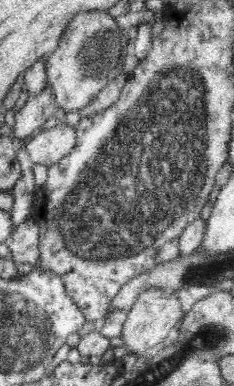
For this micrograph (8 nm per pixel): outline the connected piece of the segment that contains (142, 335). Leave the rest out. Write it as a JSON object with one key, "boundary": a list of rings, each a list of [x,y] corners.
{"boundary":[[[147,289],[138,295],[133,307],[126,312],[126,320],[120,335],[128,353],[137,356],[150,355],[156,351],[165,341],[167,335],[177,322],[185,317],[176,291],[160,289]]]}

